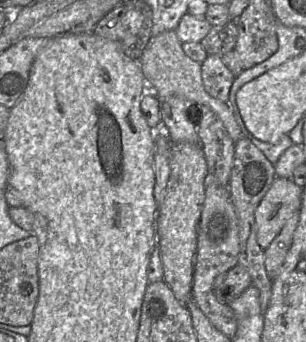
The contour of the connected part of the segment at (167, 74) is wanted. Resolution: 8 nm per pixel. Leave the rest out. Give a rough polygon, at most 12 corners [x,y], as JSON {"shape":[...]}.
{"shape":[[175,30],[152,37],[138,61],[157,95],[205,105],[234,143],[244,137],[228,102],[205,90],[201,63]]}

